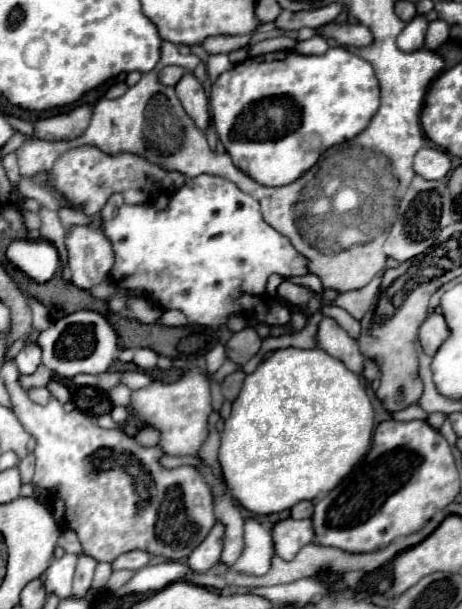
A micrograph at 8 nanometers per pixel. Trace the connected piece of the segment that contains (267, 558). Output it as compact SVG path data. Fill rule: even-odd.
M257 519L245 521L245 549L243 555L233 565L235 571L247 573L247 575L265 575L271 567L273 557L273 541L271 533L265 525L261 525Z

